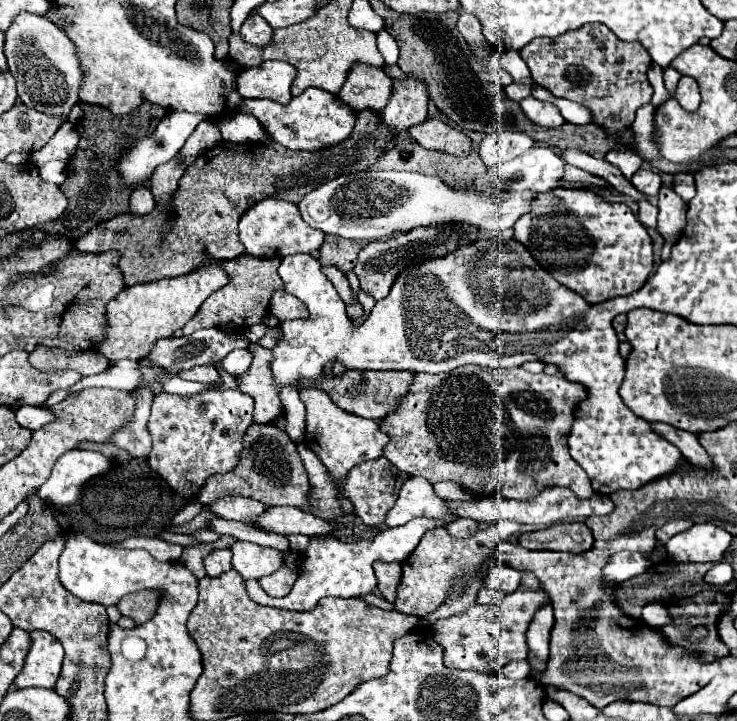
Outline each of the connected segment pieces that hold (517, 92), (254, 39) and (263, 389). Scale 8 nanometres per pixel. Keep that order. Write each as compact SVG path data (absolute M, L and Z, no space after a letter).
M511 83L511 85L507 85L505 87L505 93L507 93L507 97L509 99L513 99L513 101L523 101L525 97L529 97L529 87L527 85L517 85L517 83Z
M253 13L241 27L241 37L253 45L267 45L271 39L271 33L273 29L269 27L269 23L257 13Z
M249 345L253 353L253 363L249 373L239 377L239 389L255 399L255 423L273 423L275 417L283 413L279 403L279 391L271 383L271 351L259 345Z

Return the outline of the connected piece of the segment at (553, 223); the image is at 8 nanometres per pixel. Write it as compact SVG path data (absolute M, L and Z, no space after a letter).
M555 187L547 193L535 195L531 201L531 211L541 211L541 215L521 215L513 227L515 241L525 247L535 247L533 255L537 255L543 269L551 271L559 283L581 295L587 303L603 303L607 299L631 295L639 291L639 287L643 287L643 283L653 273L653 241L647 229L637 221L637 215L625 203L607 203L603 201L601 193L593 189Z

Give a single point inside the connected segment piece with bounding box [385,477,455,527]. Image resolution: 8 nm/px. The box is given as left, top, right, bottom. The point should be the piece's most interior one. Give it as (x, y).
(417, 497)

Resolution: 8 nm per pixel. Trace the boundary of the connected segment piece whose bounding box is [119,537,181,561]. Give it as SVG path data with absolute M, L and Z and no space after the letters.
M127 537L119 545L127 549L147 549L159 561L177 561L181 555L181 545L171 545L157 537Z

